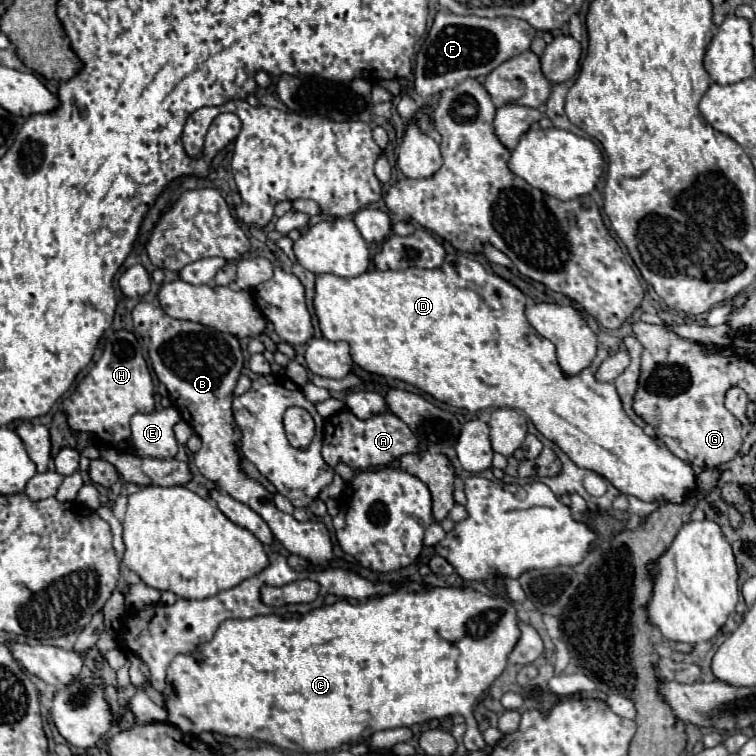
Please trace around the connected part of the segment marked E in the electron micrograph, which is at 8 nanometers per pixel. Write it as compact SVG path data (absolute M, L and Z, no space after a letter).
M166 407L152 413L138 413L132 417L132 445L140 457L174 459L178 453L178 441L174 437L174 425L182 417L176 407Z

